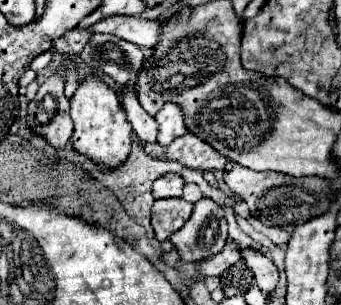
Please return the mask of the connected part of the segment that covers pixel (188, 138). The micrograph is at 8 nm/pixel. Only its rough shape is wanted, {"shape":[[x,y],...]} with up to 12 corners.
{"shape":[[196,134],[144,146],[154,158],[196,170],[224,170],[226,158]]}

